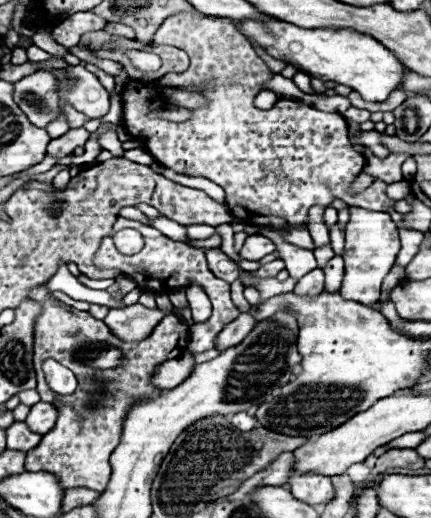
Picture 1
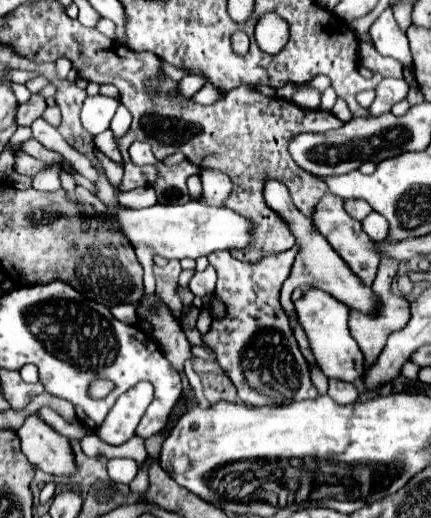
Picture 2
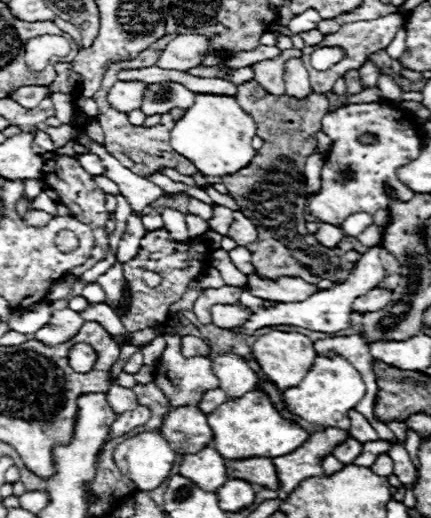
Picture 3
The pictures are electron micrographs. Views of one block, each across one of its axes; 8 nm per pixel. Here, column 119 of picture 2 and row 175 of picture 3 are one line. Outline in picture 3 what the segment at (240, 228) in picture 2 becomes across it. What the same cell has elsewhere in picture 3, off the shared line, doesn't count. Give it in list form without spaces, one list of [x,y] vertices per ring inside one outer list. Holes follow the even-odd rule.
[[[196,94],[194,104],[186,114],[176,120],[170,132],[172,148],[188,158],[204,176],[228,176],[246,168],[256,150],[250,146],[256,136],[256,122],[246,114],[234,96],[222,94]]]

